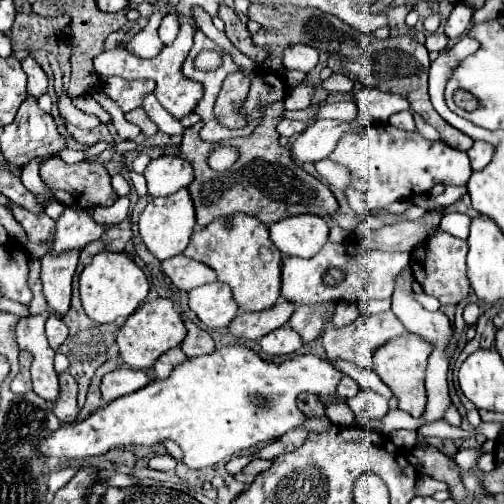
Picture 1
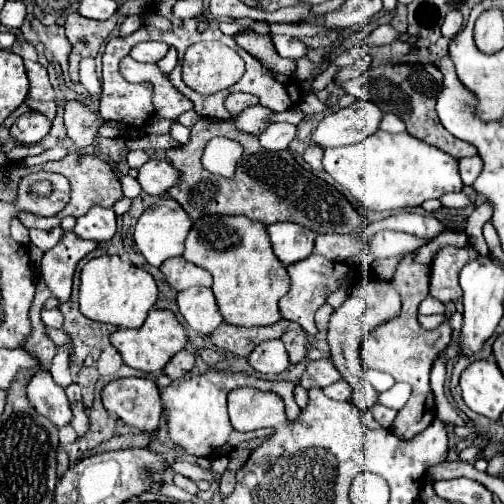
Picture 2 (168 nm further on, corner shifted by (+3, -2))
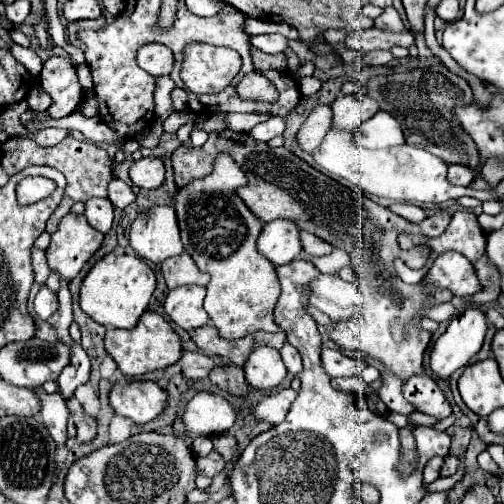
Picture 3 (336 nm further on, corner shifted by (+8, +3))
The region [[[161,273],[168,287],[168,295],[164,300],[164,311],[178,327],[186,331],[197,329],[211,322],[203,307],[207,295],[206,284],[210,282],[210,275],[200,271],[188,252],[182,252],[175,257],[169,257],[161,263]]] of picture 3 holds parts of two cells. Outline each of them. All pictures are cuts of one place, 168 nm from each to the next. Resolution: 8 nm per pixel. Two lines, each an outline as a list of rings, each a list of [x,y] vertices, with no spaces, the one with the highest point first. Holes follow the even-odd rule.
[[[188,252],[166,259],[161,263],[161,273],[168,290],[182,285],[206,286],[210,282],[210,275],[198,269]]]
[[[182,285],[169,290],[163,309],[178,327],[191,331],[211,322],[203,307],[206,295],[205,286]]]

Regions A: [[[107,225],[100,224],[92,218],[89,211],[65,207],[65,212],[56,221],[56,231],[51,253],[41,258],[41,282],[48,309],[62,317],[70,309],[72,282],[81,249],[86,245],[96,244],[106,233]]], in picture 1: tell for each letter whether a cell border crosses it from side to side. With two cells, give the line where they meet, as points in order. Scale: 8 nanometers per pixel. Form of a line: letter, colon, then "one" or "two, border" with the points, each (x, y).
A: two, border (80, 249), (70, 248), (59, 253), (51, 253)

